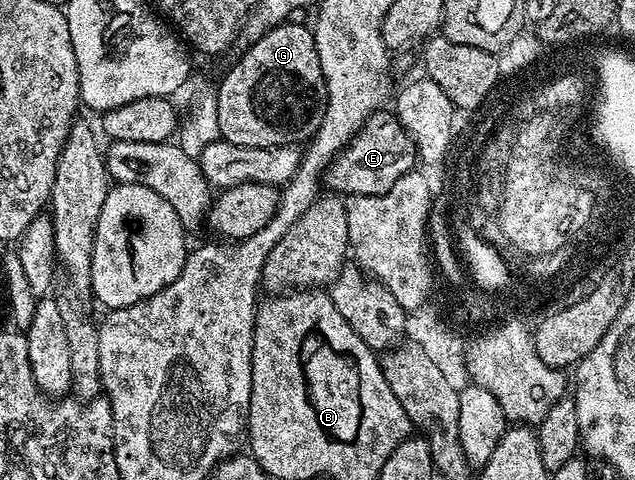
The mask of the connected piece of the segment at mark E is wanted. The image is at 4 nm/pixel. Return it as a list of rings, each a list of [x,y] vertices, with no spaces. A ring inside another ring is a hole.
[[[379,111],[359,127],[356,136],[330,162],[324,174],[324,185],[338,195],[384,195],[384,191],[388,191],[400,175],[415,168],[414,161],[418,160],[418,148],[408,131],[398,122],[397,116],[390,111]]]

